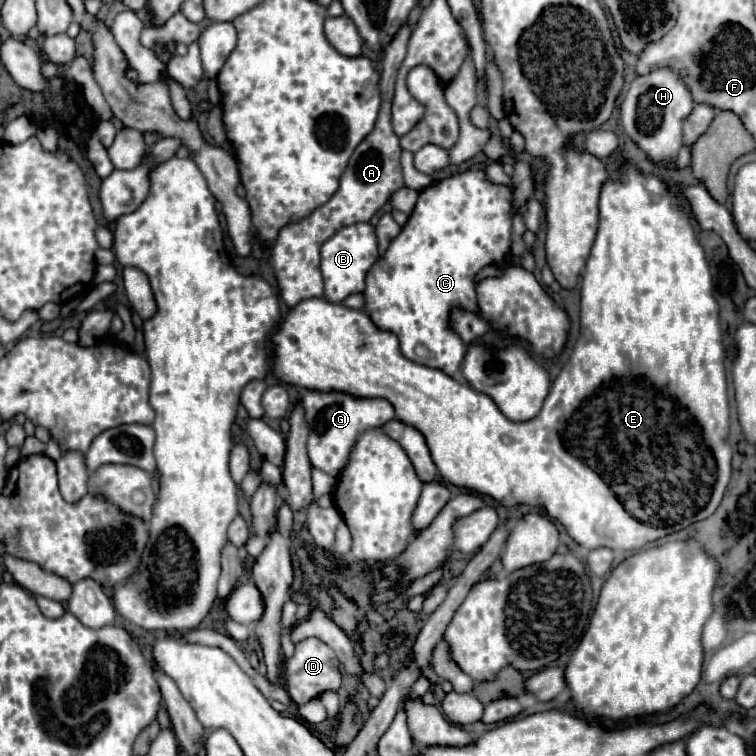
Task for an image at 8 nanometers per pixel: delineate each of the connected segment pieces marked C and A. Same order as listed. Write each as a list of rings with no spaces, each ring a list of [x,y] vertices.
[[[468,170],[450,176],[420,192],[416,208],[402,232],[392,240],[390,252],[370,268],[364,308],[378,328],[398,336],[400,350],[406,358],[456,376],[466,344],[450,328],[450,312],[452,308],[462,308],[482,316],[474,294],[476,276],[482,268],[506,260],[510,248],[510,188],[490,182],[484,170]]]
[[[404,24],[390,44],[384,48],[384,68],[382,68],[382,110],[376,122],[376,128],[360,142],[360,146],[350,156],[350,162],[340,176],[340,186],[334,192],[334,196],[312,210],[308,218],[300,218],[296,222],[286,224],[280,228],[278,238],[272,248],[272,268],[278,280],[280,298],[288,304],[288,308],[294,308],[300,300],[322,296],[322,274],[320,274],[320,246],[342,226],[350,226],[356,222],[368,222],[388,200],[390,196],[404,186],[402,180],[402,168],[400,168],[400,140],[392,130],[390,124],[390,98],[394,94],[394,80],[398,66],[404,60],[406,46],[412,34],[412,26]]]

